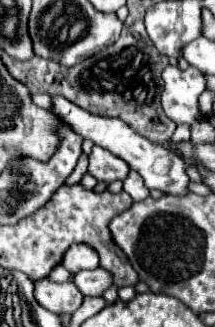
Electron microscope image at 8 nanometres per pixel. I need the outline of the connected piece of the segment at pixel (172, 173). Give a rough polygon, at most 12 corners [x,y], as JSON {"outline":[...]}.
{"outline":[[52,96],[82,138],[120,156],[150,190],[190,194],[184,160],[104,118]]}

